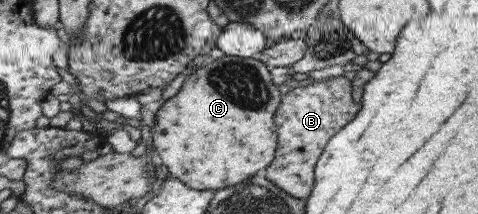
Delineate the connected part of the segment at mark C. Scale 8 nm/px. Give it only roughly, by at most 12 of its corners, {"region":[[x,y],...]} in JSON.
{"region":[[254,57],[208,59],[151,131],[189,189],[274,159],[280,98]]}

